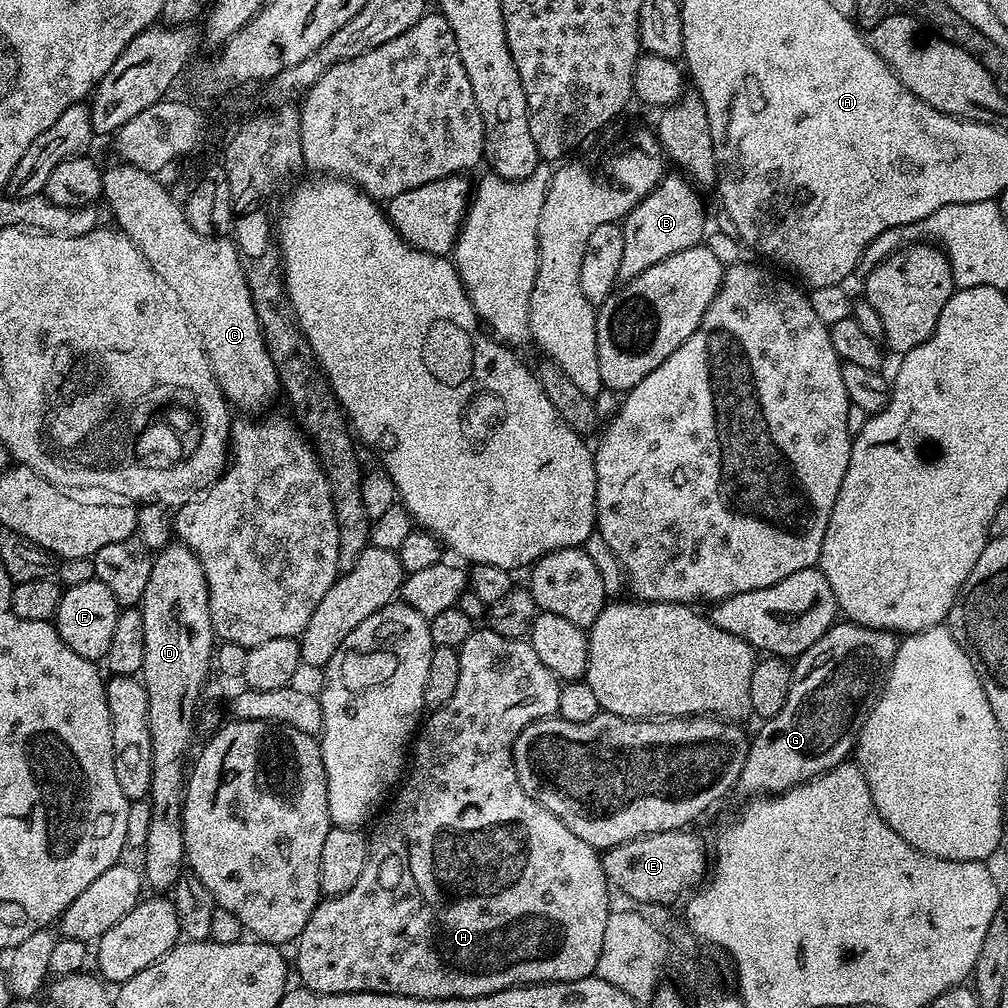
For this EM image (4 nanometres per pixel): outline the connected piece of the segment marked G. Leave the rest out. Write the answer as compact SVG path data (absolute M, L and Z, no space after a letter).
M837 622L826 634L822 634L822 638L818 638L818 642L814 642L814 646L810 646L810 650L795 657L794 679L786 706L782 706L774 718L763 721L756 736L754 732L751 737L746 766L738 781L739 787L752 792L748 794L788 792L794 786L805 784L829 772L834 766L845 763L853 755L862 726L884 689L884 681L896 657L897 643L897 637L891 632L851 622Z

